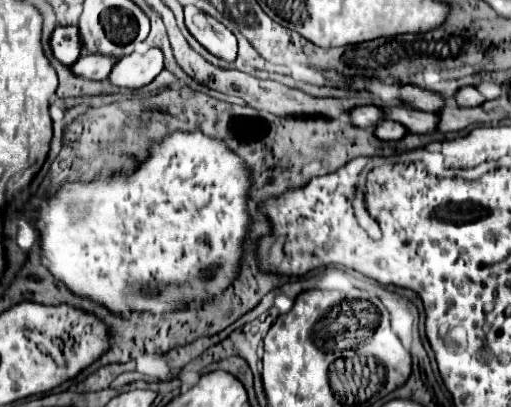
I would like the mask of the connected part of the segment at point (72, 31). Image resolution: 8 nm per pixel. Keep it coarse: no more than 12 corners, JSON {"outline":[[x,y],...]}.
{"outline":[[55,27],[51,51],[63,65],[81,53],[77,27]]}

